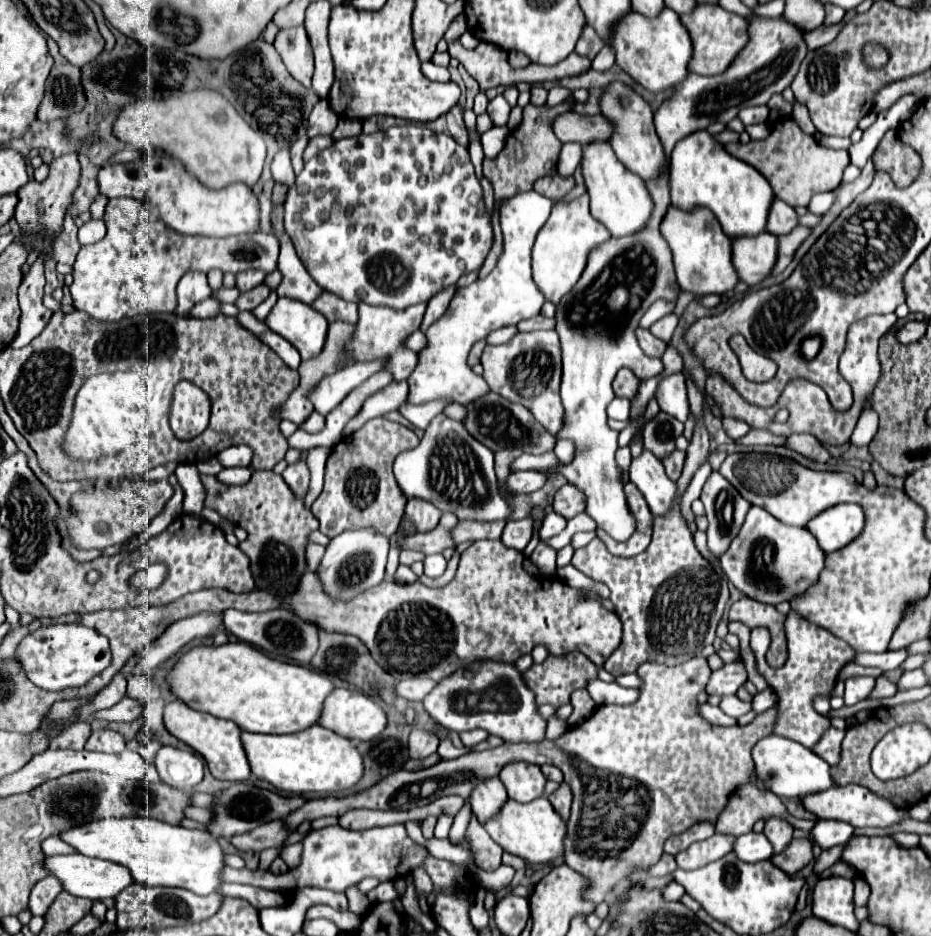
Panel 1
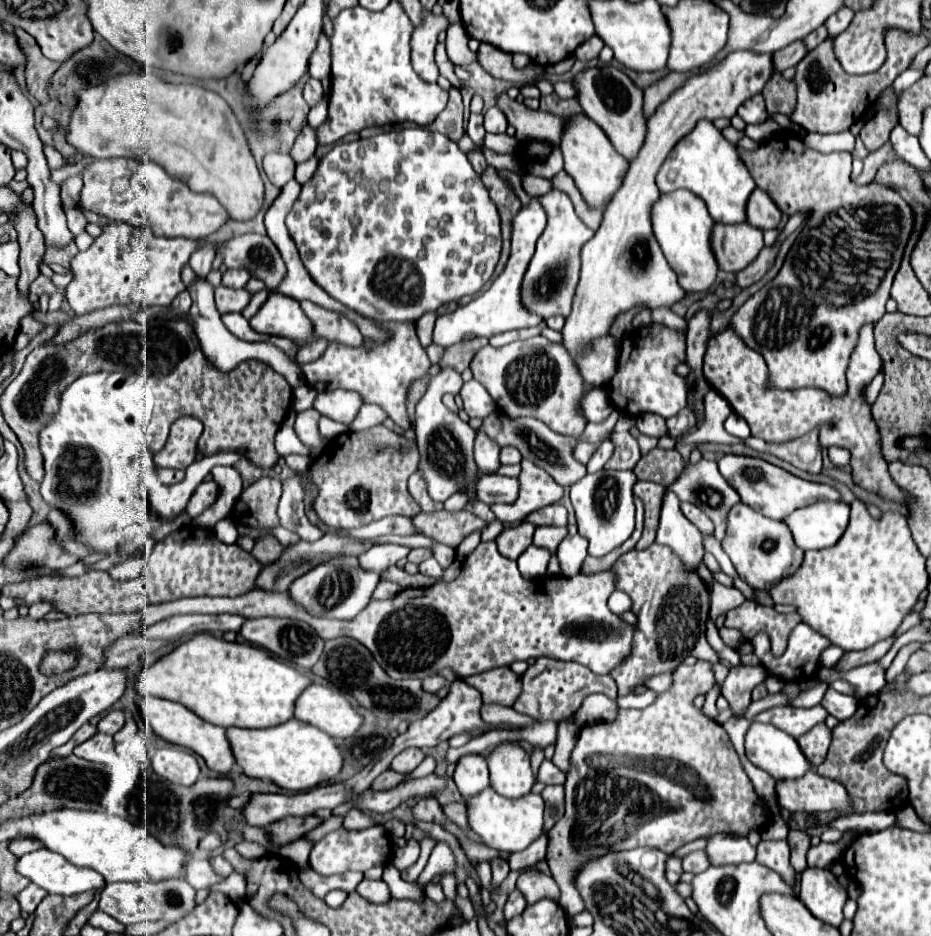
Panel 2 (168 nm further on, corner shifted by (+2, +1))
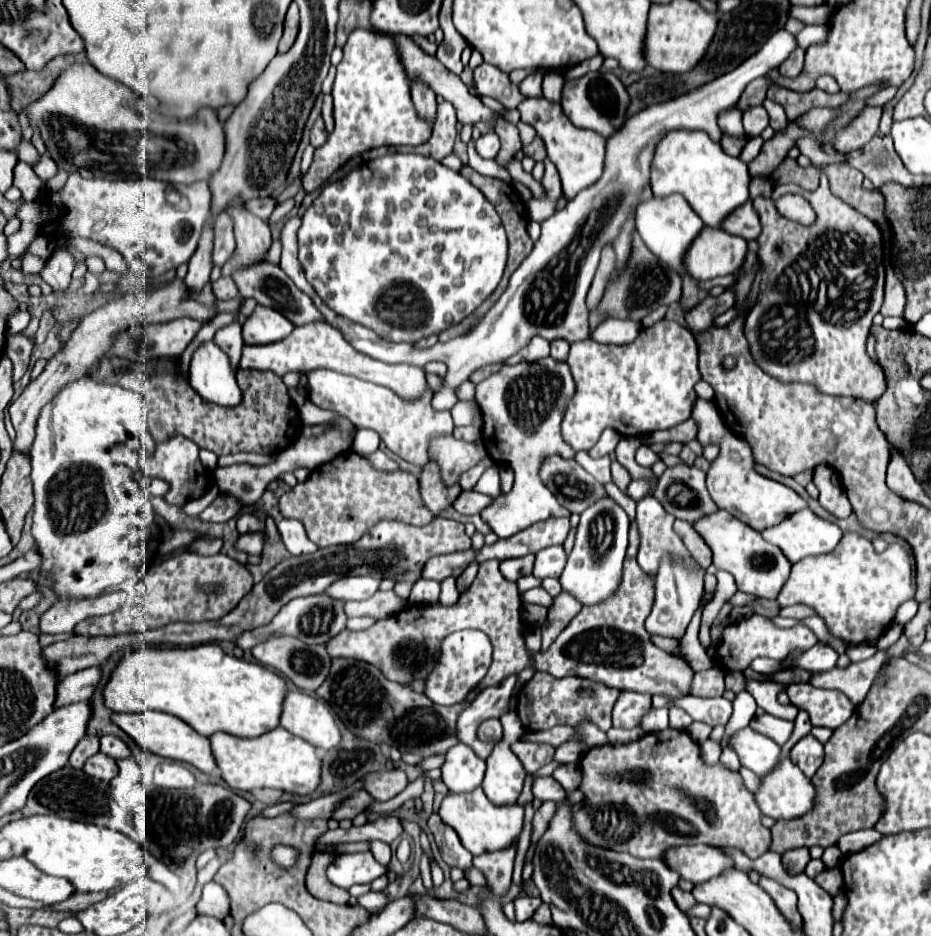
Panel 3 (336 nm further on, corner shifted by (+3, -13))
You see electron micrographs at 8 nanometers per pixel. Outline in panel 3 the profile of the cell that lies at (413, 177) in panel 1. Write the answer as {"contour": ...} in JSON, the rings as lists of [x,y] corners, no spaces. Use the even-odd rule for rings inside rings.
{"contour":[[[386,154],[376,160],[364,162],[356,168],[352,168],[344,178],[330,182],[322,188],[320,196],[314,200],[314,204],[304,212],[302,224],[298,230],[298,260],[306,272],[308,282],[316,290],[316,294],[340,316],[358,322],[370,330],[374,330],[380,338],[390,342],[420,342],[422,338],[428,338],[430,334],[440,334],[448,326],[464,320],[468,314],[472,314],[498,286],[504,266],[506,266],[506,232],[500,224],[500,216],[496,214],[494,206],[484,198],[484,194],[472,186],[460,172],[450,170],[442,162],[422,156],[422,154]]]}

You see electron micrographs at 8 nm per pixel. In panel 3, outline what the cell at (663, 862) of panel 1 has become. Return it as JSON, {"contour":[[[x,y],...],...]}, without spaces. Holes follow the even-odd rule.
{"contour":[[[674,886],[674,888],[672,888],[672,898],[674,898],[674,902],[678,904],[678,908],[680,908],[680,910],[684,910],[684,912],[686,912],[690,906],[694,906],[694,904],[696,904],[694,896],[692,896],[690,892],[680,890],[678,886]]]}

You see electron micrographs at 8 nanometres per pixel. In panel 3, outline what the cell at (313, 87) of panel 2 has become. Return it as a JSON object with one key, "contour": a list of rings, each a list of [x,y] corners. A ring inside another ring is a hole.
{"contour":[[[318,118],[316,122],[314,122],[314,126],[312,126],[312,130],[310,130],[310,142],[312,142],[312,146],[322,146],[324,142],[326,142],[326,130],[324,130],[324,122],[322,122],[322,118]]]}

